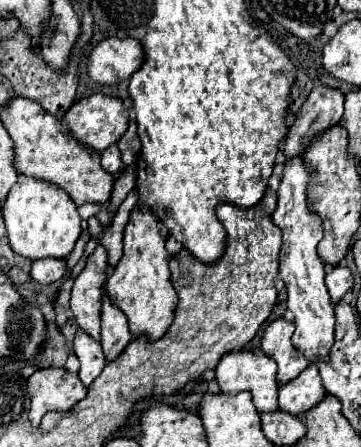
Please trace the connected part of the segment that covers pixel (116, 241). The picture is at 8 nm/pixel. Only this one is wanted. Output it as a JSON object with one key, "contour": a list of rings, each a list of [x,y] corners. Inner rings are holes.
{"contour":[[[133,189],[127,199],[121,203],[119,211],[115,213],[113,217],[113,223],[111,227],[101,227],[99,225],[99,219],[97,217],[89,217],[87,219],[87,225],[89,225],[89,233],[93,239],[97,239],[109,253],[109,265],[115,267],[117,261],[121,259],[121,253],[123,253],[123,229],[129,221],[129,213],[133,209],[133,205],[137,203],[137,189]]]}

